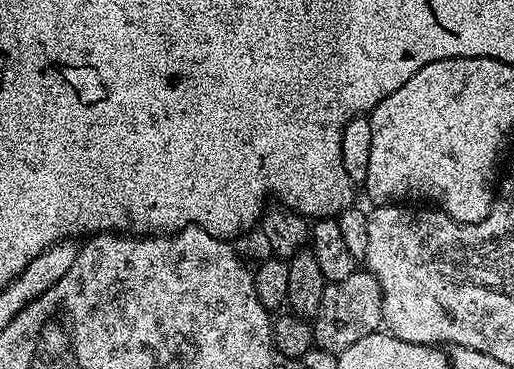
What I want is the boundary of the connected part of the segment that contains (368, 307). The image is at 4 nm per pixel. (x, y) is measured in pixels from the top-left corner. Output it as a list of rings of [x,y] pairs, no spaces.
[[[357,269],[346,279],[327,282],[313,316],[315,345],[327,353],[344,353],[357,343],[357,339],[365,339],[365,335],[376,332],[383,325],[382,302],[380,284],[365,269]]]

